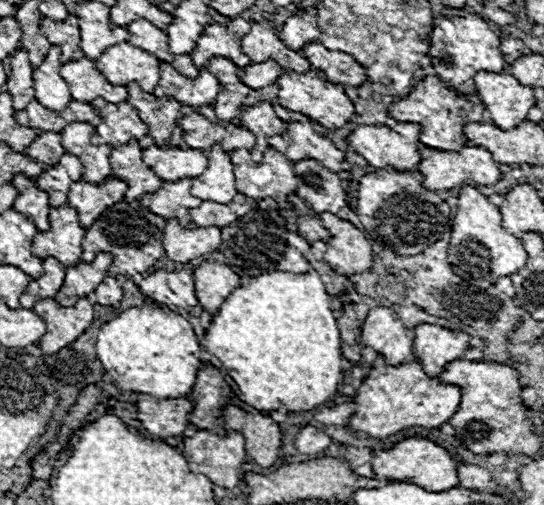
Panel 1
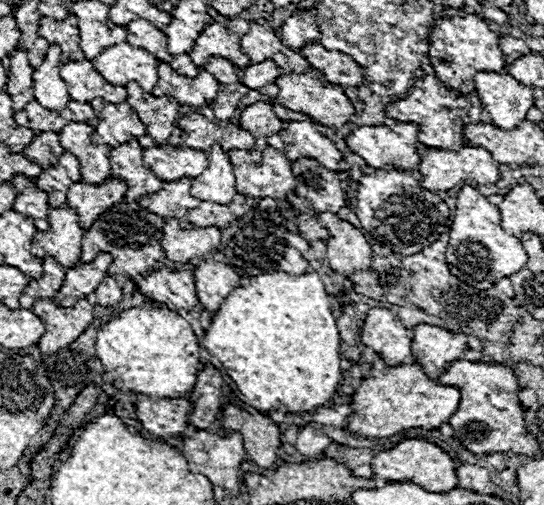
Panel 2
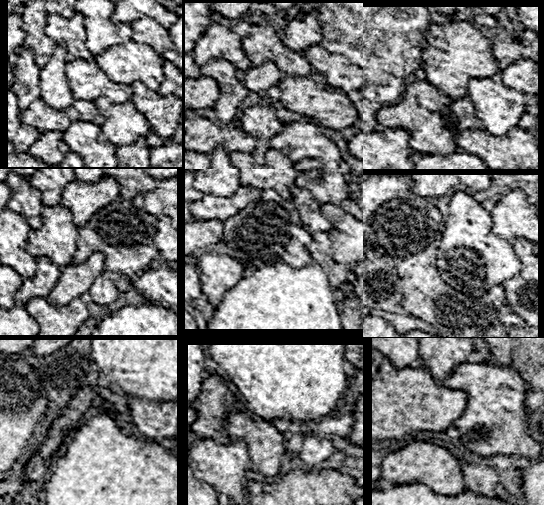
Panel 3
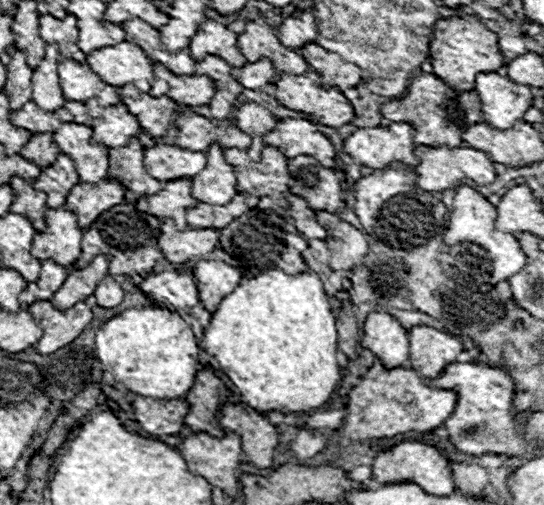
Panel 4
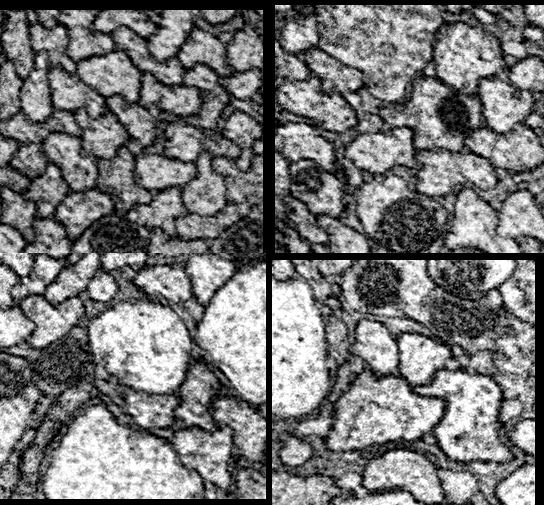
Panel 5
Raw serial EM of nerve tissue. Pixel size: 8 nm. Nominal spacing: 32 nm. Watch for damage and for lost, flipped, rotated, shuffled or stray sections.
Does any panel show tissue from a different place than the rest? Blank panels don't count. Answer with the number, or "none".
none

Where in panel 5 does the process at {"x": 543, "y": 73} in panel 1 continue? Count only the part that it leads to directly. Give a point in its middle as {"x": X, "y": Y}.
{"x": 532, "y": 74}

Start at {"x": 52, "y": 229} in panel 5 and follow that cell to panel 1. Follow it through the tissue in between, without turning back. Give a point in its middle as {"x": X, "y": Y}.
{"x": 64, "y": 240}

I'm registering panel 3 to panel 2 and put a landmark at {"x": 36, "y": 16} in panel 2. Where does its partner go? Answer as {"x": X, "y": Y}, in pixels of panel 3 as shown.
{"x": 43, "y": 15}

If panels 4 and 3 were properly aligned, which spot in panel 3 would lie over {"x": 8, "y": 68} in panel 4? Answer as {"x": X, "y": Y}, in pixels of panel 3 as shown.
{"x": 15, "y": 67}

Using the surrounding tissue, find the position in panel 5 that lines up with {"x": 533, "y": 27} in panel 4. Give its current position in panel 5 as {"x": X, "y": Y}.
{"x": 536, "y": 32}

